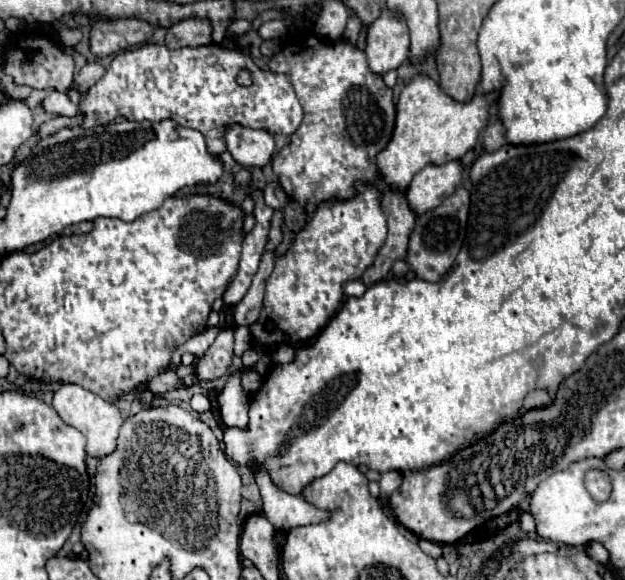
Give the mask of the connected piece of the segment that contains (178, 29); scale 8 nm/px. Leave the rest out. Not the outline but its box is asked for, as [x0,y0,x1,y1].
[167,18,211,48]

